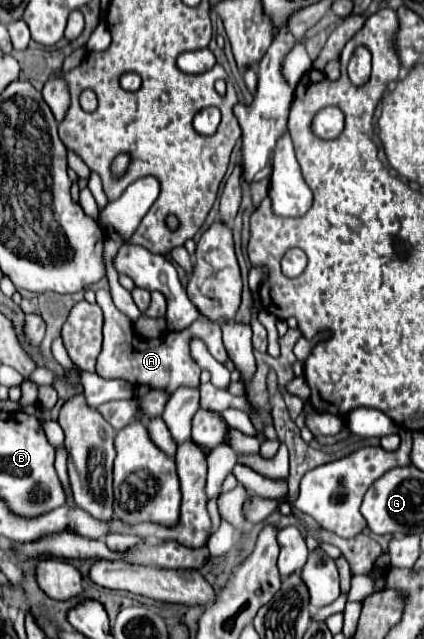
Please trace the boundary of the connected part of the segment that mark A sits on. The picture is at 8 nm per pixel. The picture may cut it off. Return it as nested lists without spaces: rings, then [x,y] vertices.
[[[98,290],[96,302],[104,310],[104,342],[102,342],[102,352],[97,358],[95,371],[97,374],[102,374],[104,378],[124,378],[132,384],[148,384],[150,388],[164,388],[168,392],[174,392],[178,386],[198,386],[200,366],[190,354],[192,338],[200,338],[208,346],[208,350],[214,352],[214,358],[218,362],[228,360],[226,348],[222,344],[220,326],[214,322],[198,320],[184,330],[170,330],[160,338],[142,340],[140,336],[136,336],[132,320],[116,308],[110,290]]]

